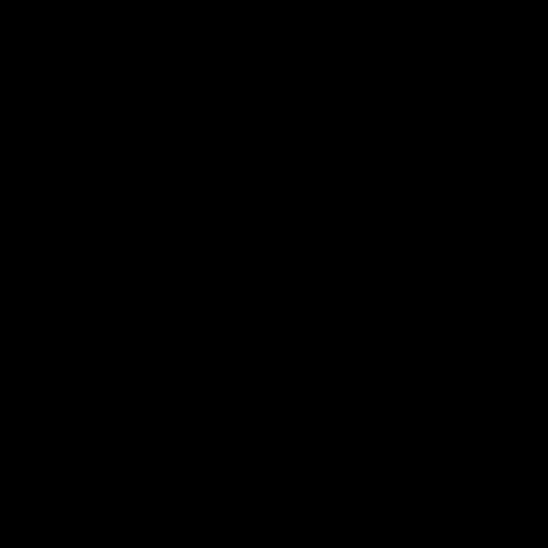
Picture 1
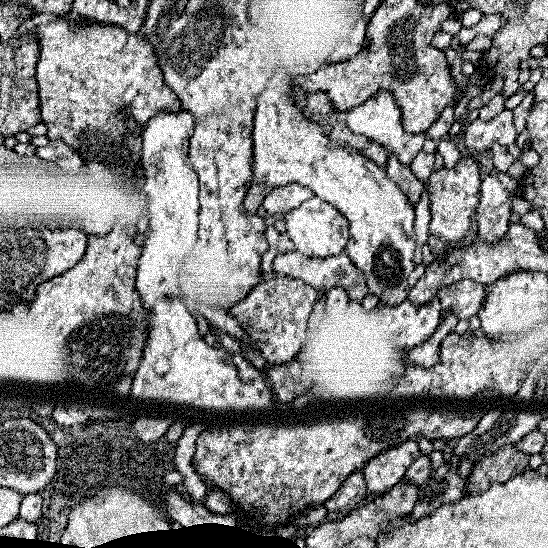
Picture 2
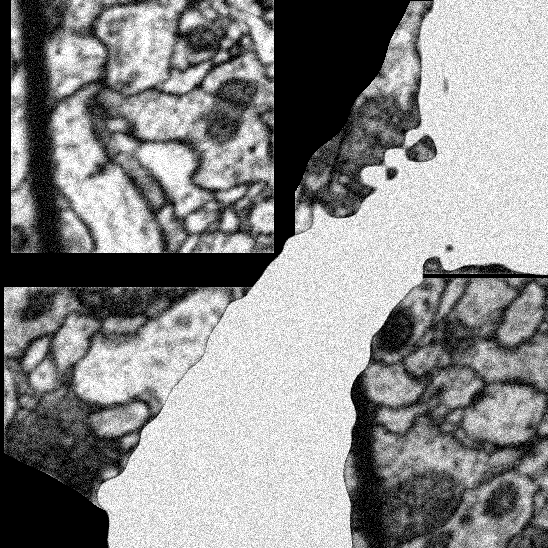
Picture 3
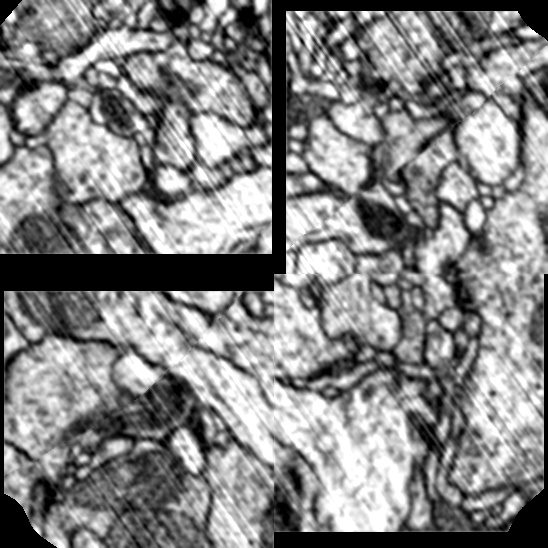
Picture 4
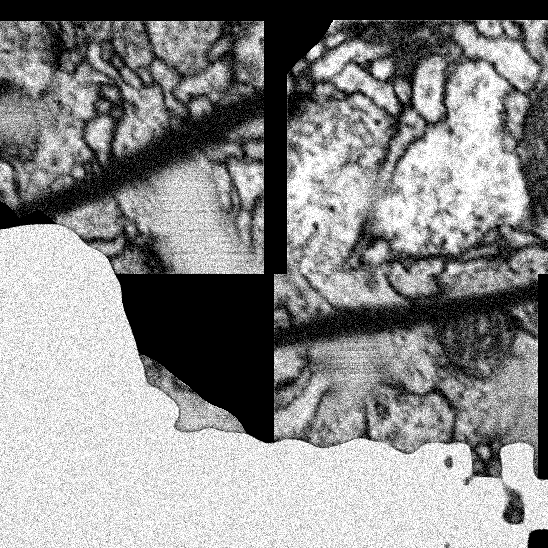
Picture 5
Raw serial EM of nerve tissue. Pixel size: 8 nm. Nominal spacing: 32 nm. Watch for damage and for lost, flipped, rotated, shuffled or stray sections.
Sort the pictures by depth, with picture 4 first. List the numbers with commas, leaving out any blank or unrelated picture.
4, 2, 3, 5

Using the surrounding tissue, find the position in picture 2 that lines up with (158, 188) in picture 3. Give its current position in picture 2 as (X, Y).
(377, 149)

